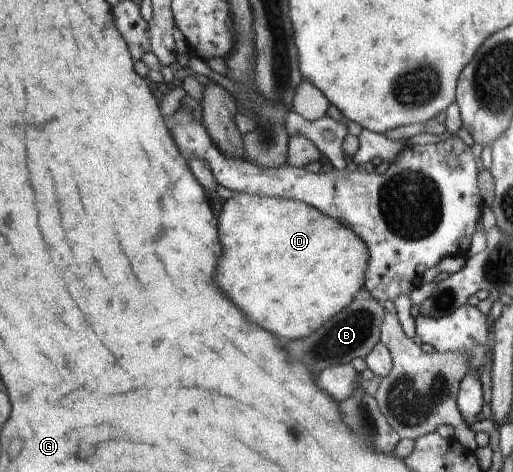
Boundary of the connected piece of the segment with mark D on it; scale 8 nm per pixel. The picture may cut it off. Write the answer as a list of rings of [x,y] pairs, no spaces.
[[[236,192],[227,194],[219,221],[220,235],[223,235],[223,259],[219,261],[217,279],[219,285],[253,323],[271,331],[283,343],[314,334],[353,302],[359,285],[363,287],[363,281],[366,281],[371,259],[366,243],[350,227],[311,207],[311,204]]]

